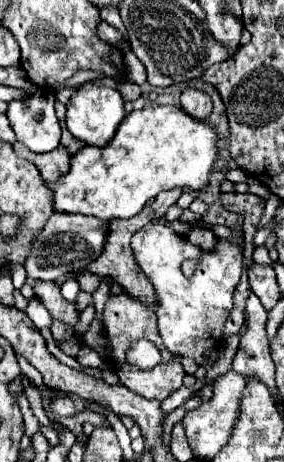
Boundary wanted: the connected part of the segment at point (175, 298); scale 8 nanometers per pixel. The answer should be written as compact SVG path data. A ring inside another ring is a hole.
M150 222L132 236L134 260L158 294L158 330L164 346L178 356L190 356L198 364L208 350L222 344L222 330L232 310L232 294L242 276L242 250L236 244L220 240L216 252L200 252L176 234L170 226ZM184 260L196 260L196 270L186 278L180 270Z

